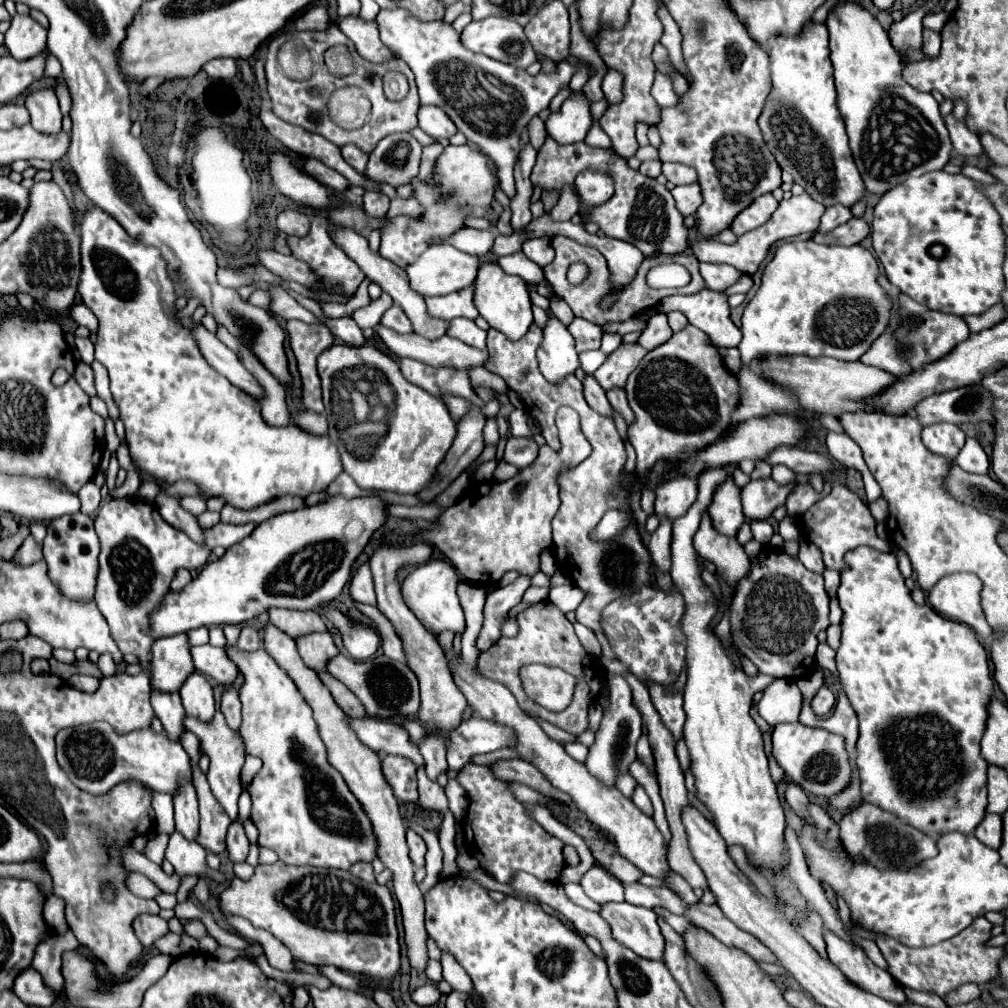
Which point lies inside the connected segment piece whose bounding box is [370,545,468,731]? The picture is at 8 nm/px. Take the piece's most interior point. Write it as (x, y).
(442, 703)

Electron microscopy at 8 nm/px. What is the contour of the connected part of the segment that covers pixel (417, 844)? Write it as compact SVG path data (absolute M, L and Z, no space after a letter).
M412 829L406 831L406 839L408 839L410 859L412 859L414 867L424 867L424 855L426 855L426 843L424 843L424 839L418 833L414 833Z

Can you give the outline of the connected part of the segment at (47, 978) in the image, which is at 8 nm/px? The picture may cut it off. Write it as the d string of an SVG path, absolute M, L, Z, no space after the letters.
M72 931L64 933L64 935L56 935L56 937L48 937L46 941L42 941L34 953L34 961L32 967L44 977L44 983L56 993L56 997L60 999L62 991L64 991L64 977L60 971L60 957L62 951L66 949L78 949L80 943L74 937Z

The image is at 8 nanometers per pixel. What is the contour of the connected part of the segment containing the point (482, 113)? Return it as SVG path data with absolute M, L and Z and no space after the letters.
M394 9L380 11L376 23L382 33L382 43L396 57L404 59L416 75L420 103L440 105L456 123L458 131L462 131L468 141L476 143L484 153L488 153L490 159L496 161L500 171L500 187L508 199L512 199L516 195L512 167L518 157L516 153L520 153L520 131L534 115L548 109L552 97L564 83L570 81L574 73L572 65L562 61L556 73L538 73L532 77L524 69L516 69L484 57L482 53L464 49L464 45L460 45L460 33L456 33L454 27L442 19L424 23L404 9Z

